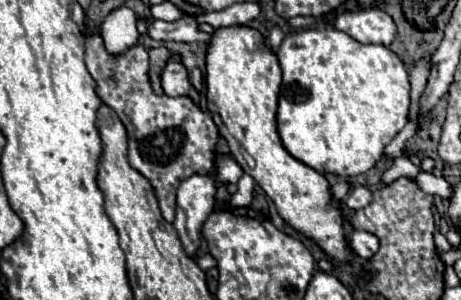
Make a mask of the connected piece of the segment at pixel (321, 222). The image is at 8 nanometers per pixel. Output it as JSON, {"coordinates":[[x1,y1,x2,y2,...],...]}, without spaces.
{"coordinates":[[231,26,231,28,219,28,213,34,213,40,209,44,207,52,207,100,209,100,209,112,213,116,213,122,219,128,219,134,227,140,231,154,239,162,239,166,255,178,255,182,265,190,265,194,273,200,277,206,277,212,281,218,293,226,297,232,307,236,309,240,317,242,319,248,333,260,339,262,351,262,353,252,349,248,345,230,343,230,343,212,337,206,337,202,331,196,329,182,323,174,309,168,307,164,293,158,285,146,281,144,279,132,277,132,277,100,279,100,279,86,281,86,281,68,277,56,265,46,263,36,245,26]]}

